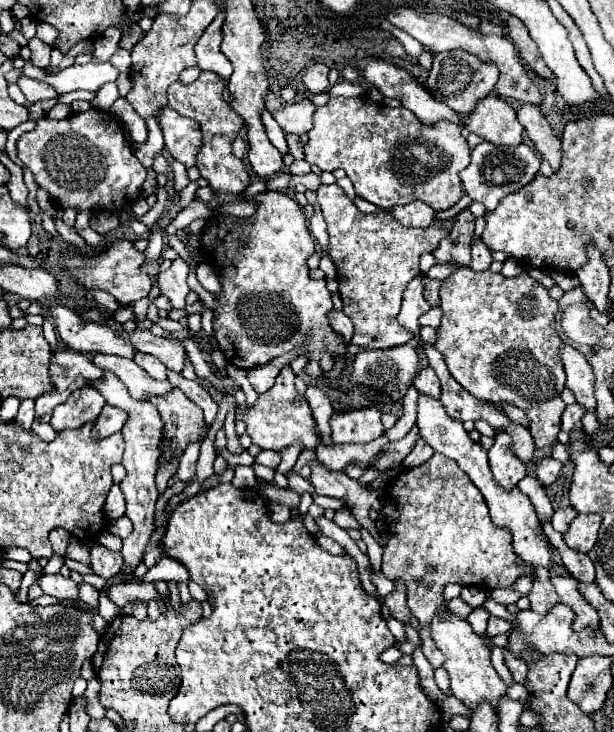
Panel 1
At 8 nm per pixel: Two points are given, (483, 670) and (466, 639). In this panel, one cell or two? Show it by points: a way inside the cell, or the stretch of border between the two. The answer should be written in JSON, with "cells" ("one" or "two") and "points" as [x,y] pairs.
{"cells":"one","points":[[482,655]]}

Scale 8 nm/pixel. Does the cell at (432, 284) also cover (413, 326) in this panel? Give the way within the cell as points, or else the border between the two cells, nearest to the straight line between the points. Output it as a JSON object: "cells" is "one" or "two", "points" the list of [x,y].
{"cells":"two","points":[[425,276],[424,296],[432,308]]}

